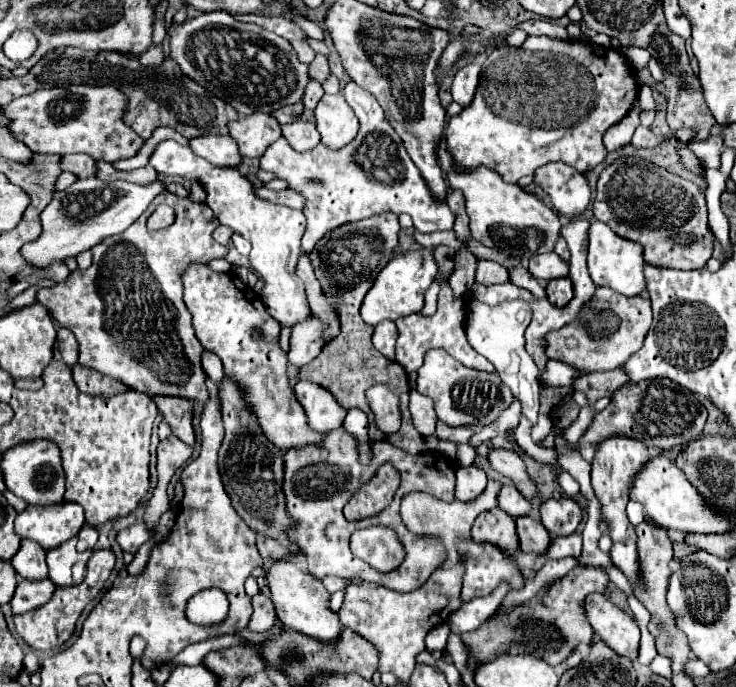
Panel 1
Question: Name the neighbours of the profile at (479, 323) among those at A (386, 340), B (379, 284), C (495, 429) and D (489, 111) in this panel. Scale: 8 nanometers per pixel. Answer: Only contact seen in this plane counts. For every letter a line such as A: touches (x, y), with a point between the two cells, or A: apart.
A: apart
B: apart
C: touches (518, 402)
D: apart

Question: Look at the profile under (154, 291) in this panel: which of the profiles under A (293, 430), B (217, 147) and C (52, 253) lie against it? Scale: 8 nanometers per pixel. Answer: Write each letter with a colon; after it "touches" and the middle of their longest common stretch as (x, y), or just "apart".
A: touches (186, 305)
B: apart
C: touches (112, 235)

